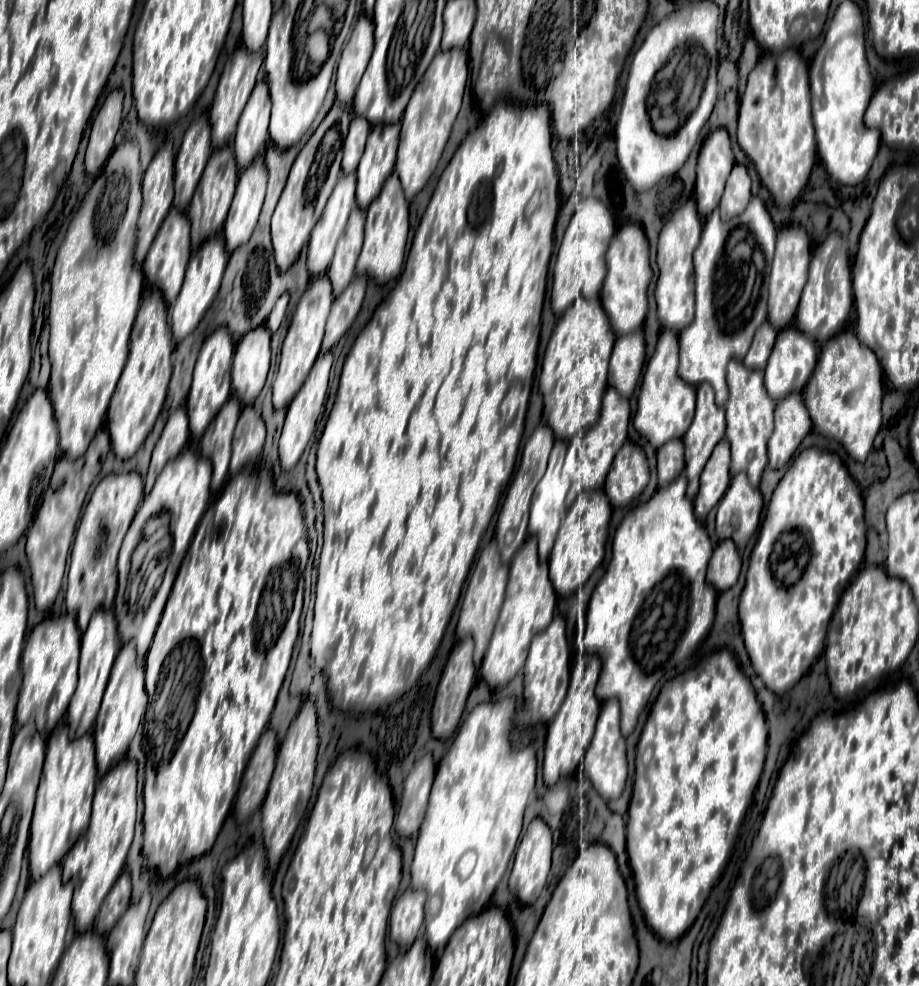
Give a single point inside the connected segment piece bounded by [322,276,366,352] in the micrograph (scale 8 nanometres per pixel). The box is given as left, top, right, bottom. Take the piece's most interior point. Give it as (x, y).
(345, 309)

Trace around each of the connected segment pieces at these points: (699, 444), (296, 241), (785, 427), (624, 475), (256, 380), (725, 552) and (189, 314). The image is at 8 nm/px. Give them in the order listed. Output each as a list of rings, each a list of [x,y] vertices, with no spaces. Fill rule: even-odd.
[[[700,384],[696,388],[698,402],[696,402],[696,416],[690,430],[684,436],[686,446],[686,478],[688,478],[688,498],[692,500],[700,488],[700,474],[708,456],[724,438],[726,420],[724,408],[714,402],[714,390],[710,384]]]
[[[332,110],[324,120],[322,124],[318,126],[318,130],[312,134],[312,138],[306,142],[306,146],[300,150],[292,170],[290,170],[290,176],[288,176],[288,184],[280,196],[280,202],[276,206],[276,212],[272,216],[272,246],[274,246],[274,258],[276,258],[276,264],[278,264],[278,270],[280,272],[286,272],[300,256],[302,248],[308,244],[310,240],[310,232],[316,224],[316,206],[314,202],[308,202],[308,196],[306,196],[306,184],[308,184],[308,174],[310,174],[310,168],[312,168],[312,162],[314,162],[314,156],[316,156],[316,150],[324,138],[324,134],[332,128],[332,124],[336,122],[336,112]]]
[[[802,394],[786,396],[776,404],[776,428],[768,440],[770,468],[780,470],[794,456],[806,434],[812,430],[812,420],[804,406]]]
[[[626,442],[624,448],[616,454],[616,460],[608,472],[604,492],[614,506],[626,508],[644,492],[644,488],[648,486],[648,478],[650,470],[642,448]]]
[[[260,326],[238,344],[232,362],[232,388],[244,406],[252,406],[270,370],[270,332]]]
[[[724,540],[712,554],[708,574],[706,574],[706,582],[718,594],[722,594],[738,582],[740,570],[742,570],[742,560],[738,556],[736,546],[732,544],[732,540]]]
[[[212,238],[212,240],[204,242],[200,246],[200,250],[192,254],[192,258],[188,262],[184,286],[182,286],[180,296],[176,300],[174,312],[170,316],[170,326],[172,326],[174,342],[182,342],[186,336],[190,336],[198,328],[200,320],[204,318],[206,310],[210,308],[210,304],[214,302],[214,298],[218,294],[218,288],[220,288],[226,264],[228,264],[228,252],[226,252],[226,246],[224,246],[222,238]]]

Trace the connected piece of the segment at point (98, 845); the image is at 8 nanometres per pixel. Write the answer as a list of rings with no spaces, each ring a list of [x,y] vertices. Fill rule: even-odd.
[[[122,760],[96,784],[90,826],[76,842],[76,846],[68,852],[62,864],[64,872],[70,876],[74,884],[72,914],[74,914],[74,926],[80,934],[92,930],[96,912],[100,912],[100,904],[112,890],[114,882],[118,880],[126,864],[126,856],[134,838],[134,822],[136,822],[136,764],[132,760]]]

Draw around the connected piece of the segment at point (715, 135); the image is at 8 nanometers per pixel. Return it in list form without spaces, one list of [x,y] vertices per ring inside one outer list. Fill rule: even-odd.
[[[724,128],[714,130],[700,150],[696,168],[694,198],[700,218],[710,216],[712,210],[718,206],[728,172],[734,168],[734,164],[736,160],[732,156],[728,132]]]

